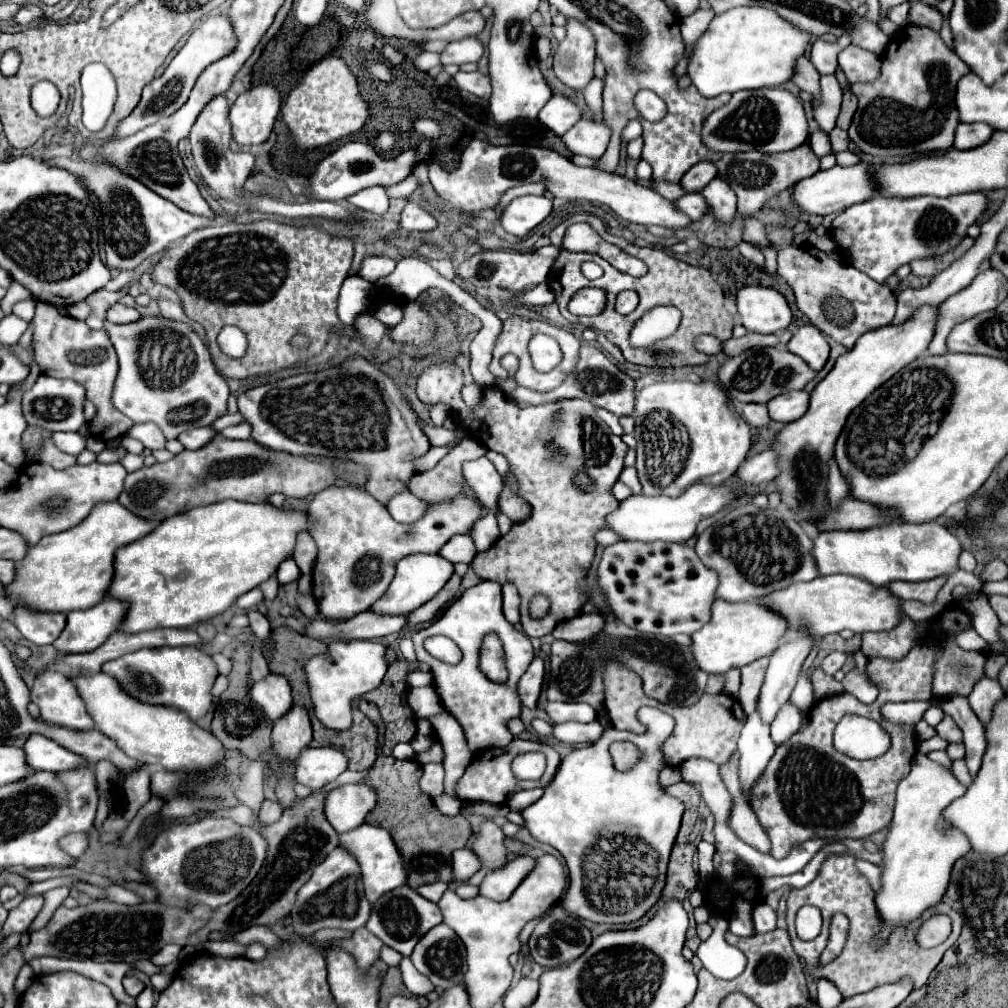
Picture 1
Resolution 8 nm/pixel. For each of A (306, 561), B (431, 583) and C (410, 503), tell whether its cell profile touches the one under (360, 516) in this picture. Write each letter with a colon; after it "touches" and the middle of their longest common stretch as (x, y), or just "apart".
A: touches (317, 550)
B: touches (395, 571)
C: touches (405, 522)

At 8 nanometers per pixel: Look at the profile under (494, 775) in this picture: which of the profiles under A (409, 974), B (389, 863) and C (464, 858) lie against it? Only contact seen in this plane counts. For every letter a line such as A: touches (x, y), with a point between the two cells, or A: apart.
A: apart
B: apart
C: apart

